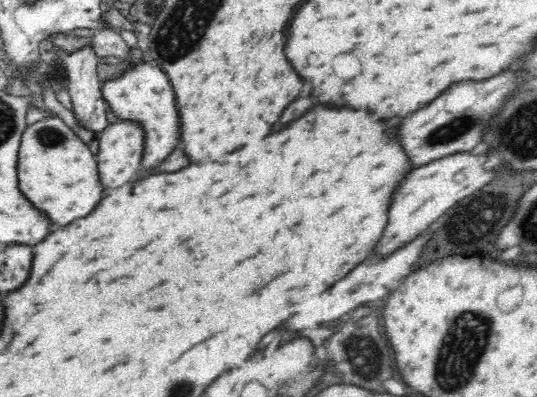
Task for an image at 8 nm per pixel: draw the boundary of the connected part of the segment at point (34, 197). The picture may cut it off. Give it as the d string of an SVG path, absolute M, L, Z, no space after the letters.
M59 116L26 125L16 162L18 191L32 207L48 216L49 224L70 224L86 216L102 192L94 151Z

